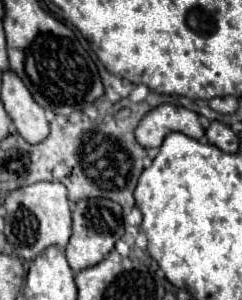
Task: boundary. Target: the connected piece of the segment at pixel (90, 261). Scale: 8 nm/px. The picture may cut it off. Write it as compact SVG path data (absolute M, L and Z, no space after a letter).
M86 198L78 200L72 210L72 236L66 244L66 260L74 272L94 266L114 248L116 240L124 234L124 220L120 204L108 198Z

